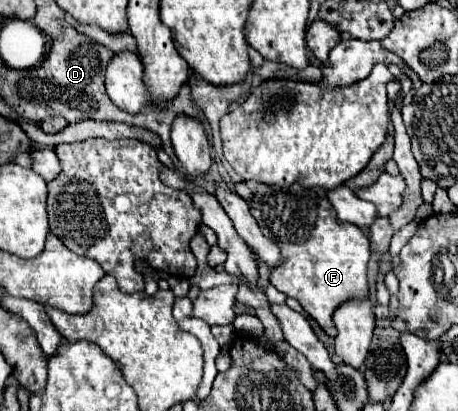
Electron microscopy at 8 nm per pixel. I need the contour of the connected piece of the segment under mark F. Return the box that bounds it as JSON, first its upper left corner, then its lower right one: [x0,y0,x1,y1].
[251,185,369,337]

